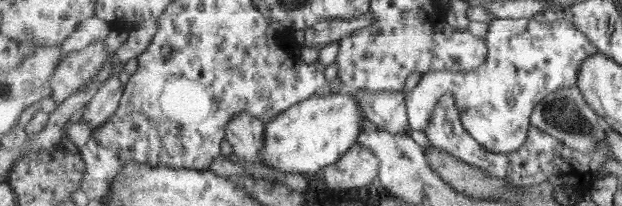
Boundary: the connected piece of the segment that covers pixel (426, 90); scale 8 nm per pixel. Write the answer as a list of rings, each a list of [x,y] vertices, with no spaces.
[[[559,16],[554,22],[539,22],[531,18],[494,19],[488,23],[488,33],[485,35],[489,46],[488,59],[483,65],[469,74],[447,73],[435,71],[423,75],[421,83],[404,92],[407,97],[407,113],[412,129],[425,131],[434,116],[439,100],[447,94],[455,94],[455,101],[460,108],[462,124],[471,135],[481,142],[481,145],[498,154],[508,154],[517,151],[526,143],[530,133],[531,118],[537,105],[543,103],[550,93],[578,85],[579,70],[583,62],[598,52],[591,39],[583,30],[577,29],[573,21]]]

